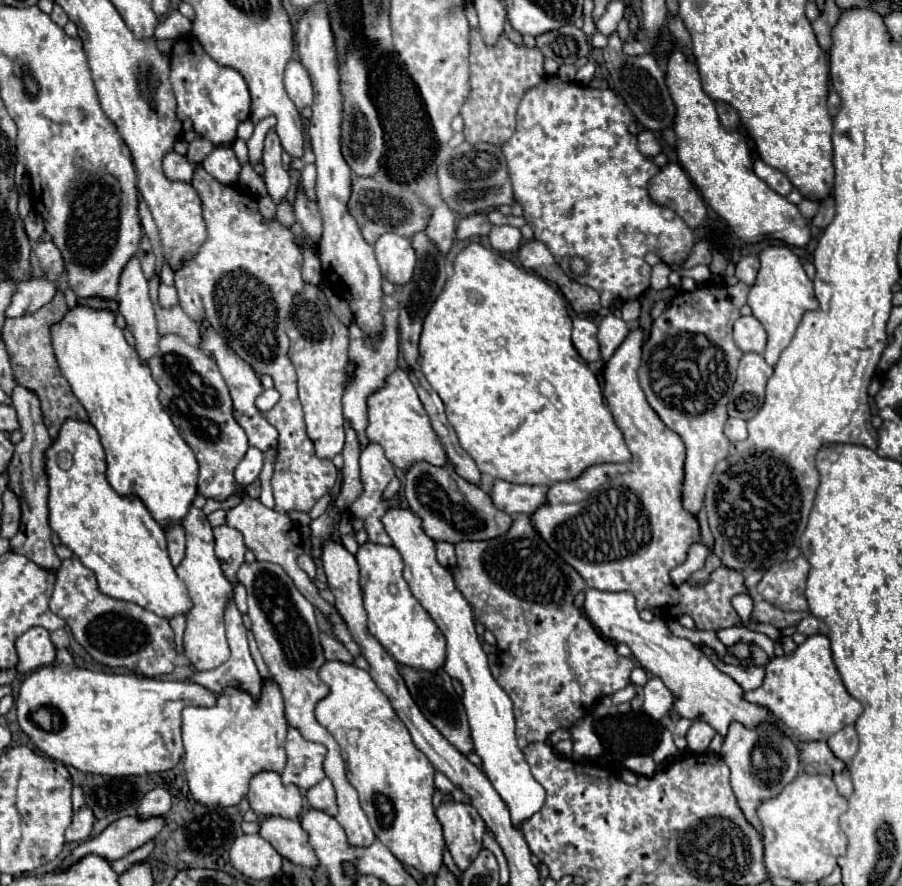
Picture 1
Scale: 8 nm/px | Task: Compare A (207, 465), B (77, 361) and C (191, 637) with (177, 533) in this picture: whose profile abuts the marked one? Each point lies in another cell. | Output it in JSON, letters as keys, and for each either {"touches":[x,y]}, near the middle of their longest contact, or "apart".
{"A":"apart","B":{"touches":[170,522]},"C":{"touches":[185,543]}}

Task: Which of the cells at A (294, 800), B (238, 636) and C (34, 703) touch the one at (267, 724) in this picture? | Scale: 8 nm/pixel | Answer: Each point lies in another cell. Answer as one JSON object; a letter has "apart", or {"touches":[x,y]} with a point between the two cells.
{"A":{"touches":[257,773]},"B":{"touches":[243,689]},"C":{"touches":[181,722]}}

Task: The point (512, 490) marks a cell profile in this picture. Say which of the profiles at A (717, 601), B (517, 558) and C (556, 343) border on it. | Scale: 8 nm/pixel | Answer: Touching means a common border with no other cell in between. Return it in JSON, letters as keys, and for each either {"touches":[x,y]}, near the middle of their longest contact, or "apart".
{"A":{"touches":[542,502]},"B":{"touches":[521,513]},"C":{"touches":[519,483]}}

